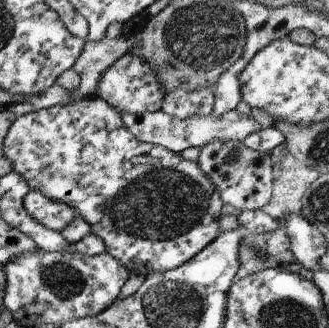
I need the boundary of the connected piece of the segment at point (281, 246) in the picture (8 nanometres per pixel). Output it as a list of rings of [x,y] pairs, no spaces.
[[[282,225],[265,234],[245,231],[239,246],[239,264],[233,283],[263,269],[276,268],[299,274],[301,278],[313,278],[313,272],[305,270],[291,252],[289,234]]]

